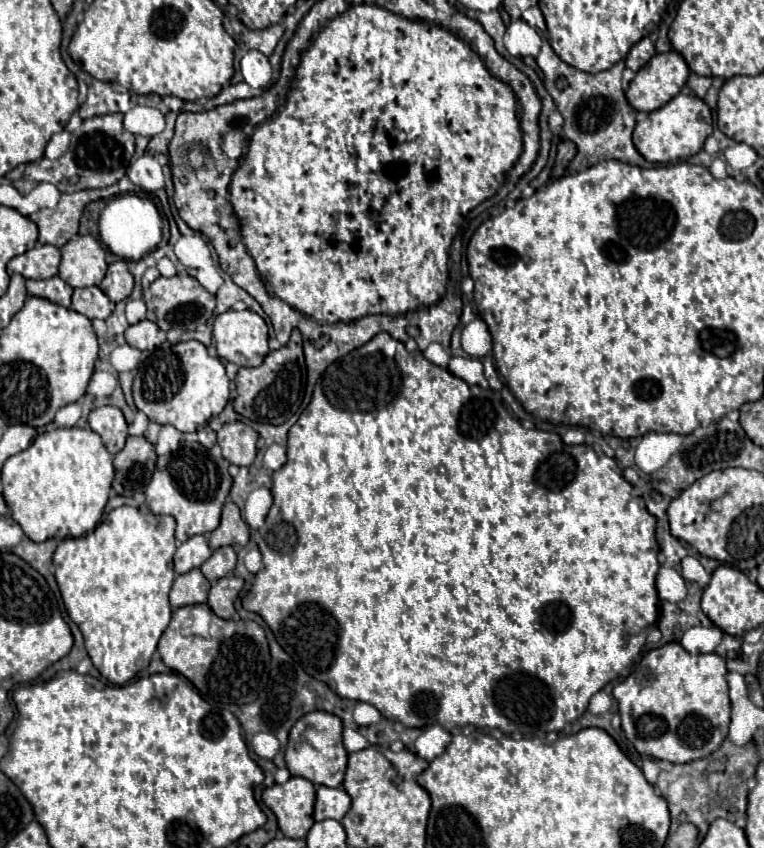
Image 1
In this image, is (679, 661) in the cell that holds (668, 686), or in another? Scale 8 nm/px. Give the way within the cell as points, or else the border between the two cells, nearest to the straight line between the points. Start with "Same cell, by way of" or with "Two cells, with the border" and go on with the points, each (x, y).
Same cell, by way of (678, 674)

